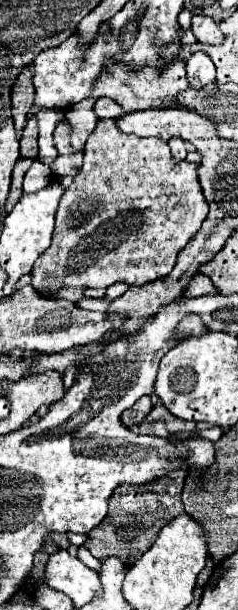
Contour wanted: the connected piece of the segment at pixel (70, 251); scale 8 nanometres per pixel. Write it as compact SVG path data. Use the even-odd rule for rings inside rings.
M98 121L86 141L82 169L60 199L52 245L32 267L32 285L46 297L64 297L78 303L86 287L108 288L118 281L142 285L166 277L176 263L176 255L198 233L206 215L208 205L198 183L198 163L174 161L168 143L162 139L126 135L114 121Z

